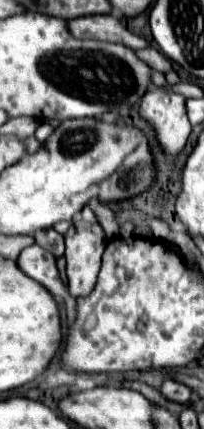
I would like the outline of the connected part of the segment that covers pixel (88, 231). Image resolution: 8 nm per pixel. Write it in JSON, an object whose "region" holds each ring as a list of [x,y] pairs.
{"region":[[[79,215],[65,233],[65,259],[71,297],[87,297],[93,291],[105,251],[105,231],[99,223],[85,223]]]}

